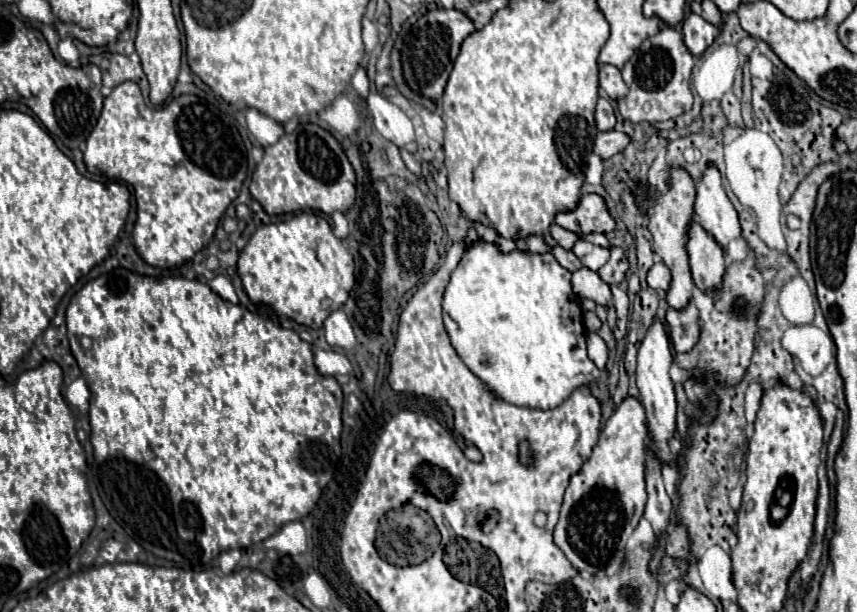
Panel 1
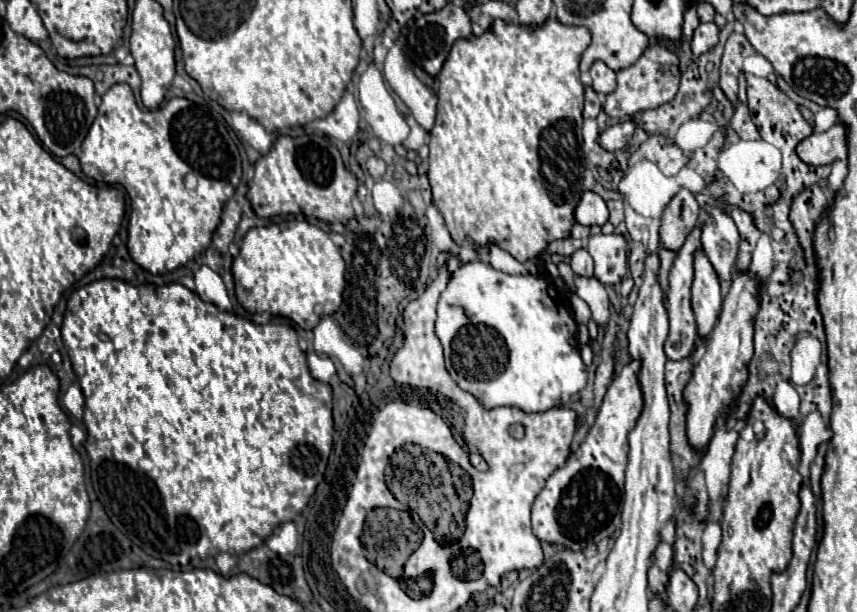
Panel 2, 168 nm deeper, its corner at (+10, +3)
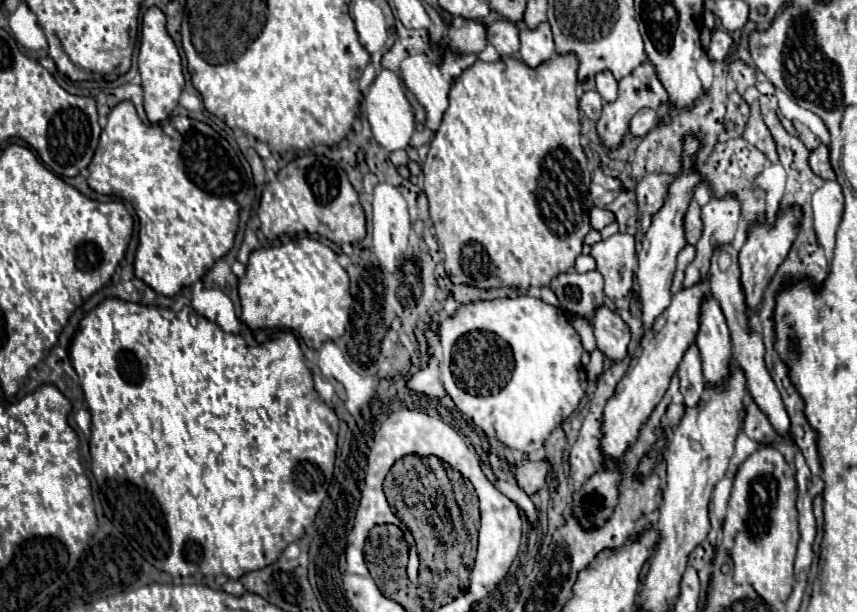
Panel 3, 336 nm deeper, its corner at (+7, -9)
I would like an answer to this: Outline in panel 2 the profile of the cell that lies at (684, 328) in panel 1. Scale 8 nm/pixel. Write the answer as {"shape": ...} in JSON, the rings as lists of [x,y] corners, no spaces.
{"shape":[[[698,224],[698,228],[694,228],[690,232],[690,236],[684,242],[684,246],[678,250],[676,260],[674,260],[674,266],[670,270],[670,294],[666,296],[668,298],[668,316],[670,316],[670,334],[668,334],[668,340],[664,344],[666,356],[670,360],[690,358],[692,356],[692,350],[694,350],[694,340],[698,336],[696,334],[694,314],[692,314],[692,308],[690,308],[690,286],[692,286],[692,278],[694,278],[694,268],[692,268],[694,252],[700,248],[700,230],[702,228]]]}

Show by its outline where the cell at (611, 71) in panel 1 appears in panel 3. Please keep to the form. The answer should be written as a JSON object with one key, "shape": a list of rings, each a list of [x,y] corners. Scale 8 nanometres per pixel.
{"shape":[[[609,70],[597,74],[597,92],[605,102],[615,102],[617,98],[617,80]]]}

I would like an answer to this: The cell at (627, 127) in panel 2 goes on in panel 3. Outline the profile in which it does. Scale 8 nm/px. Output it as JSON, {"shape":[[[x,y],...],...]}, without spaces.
{"shape":[[[643,108],[643,110],[639,110],[635,116],[633,116],[633,120],[631,120],[631,124],[629,124],[629,130],[631,130],[631,136],[645,136],[653,126],[657,124],[657,114],[655,114],[655,110],[647,110],[647,108]]]}

